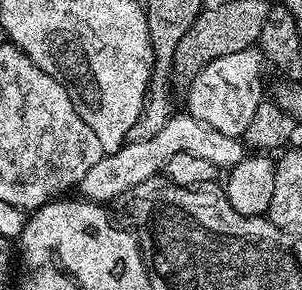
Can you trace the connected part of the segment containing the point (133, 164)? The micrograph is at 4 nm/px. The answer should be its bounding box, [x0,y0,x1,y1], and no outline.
[78,113,246,199]

